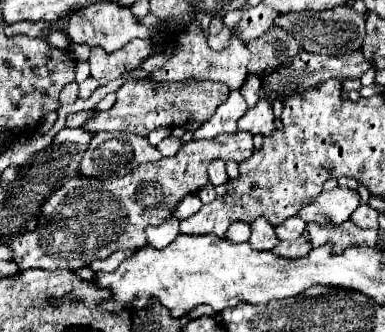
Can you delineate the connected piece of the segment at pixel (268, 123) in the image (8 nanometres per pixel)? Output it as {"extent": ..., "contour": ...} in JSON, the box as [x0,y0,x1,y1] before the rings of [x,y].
{"extent":[238,100,276,136],"contour":[[[258,100],[254,108],[250,108],[240,120],[238,120],[238,130],[252,132],[252,134],[262,134],[262,136],[272,136],[276,130],[274,126],[274,116],[272,116],[272,104],[268,100]]]}

